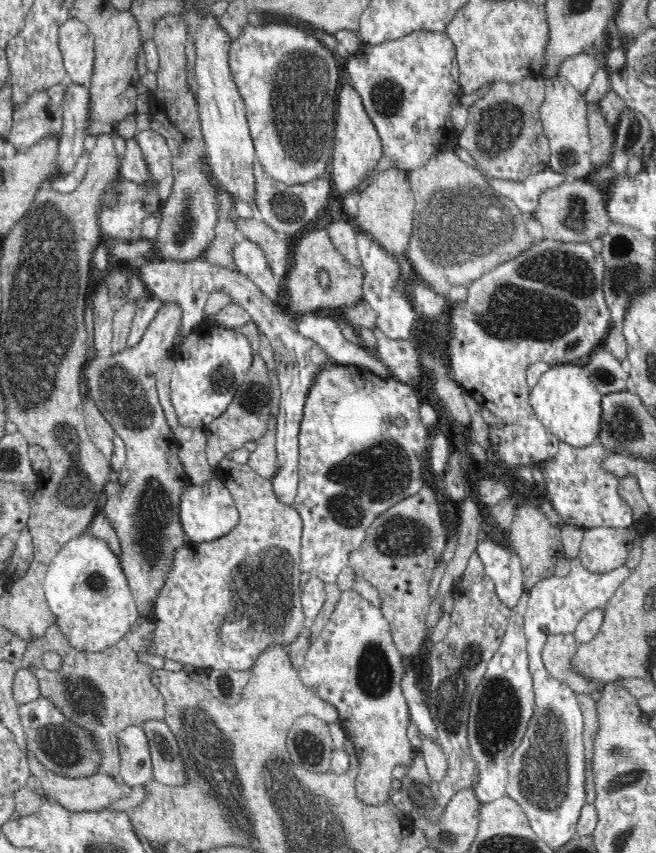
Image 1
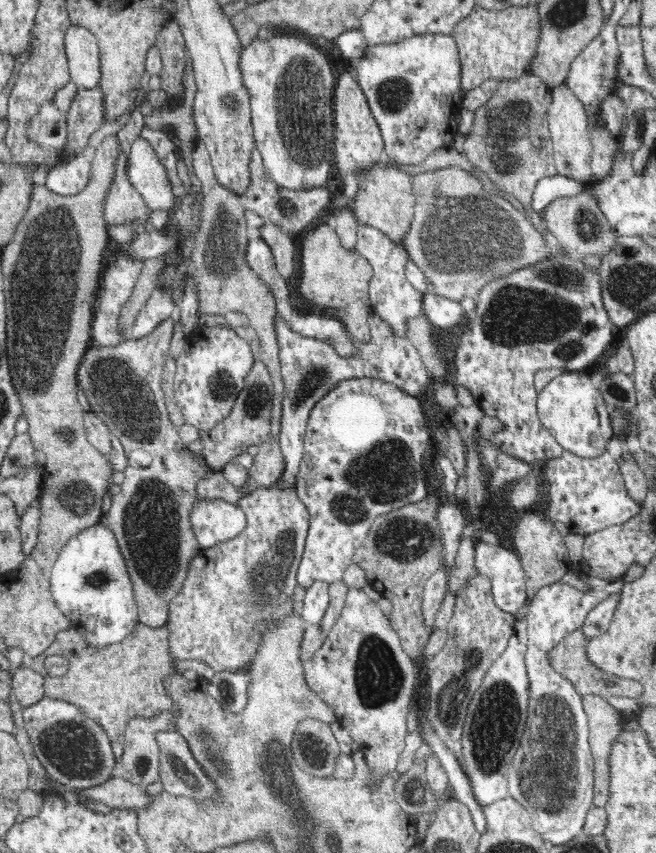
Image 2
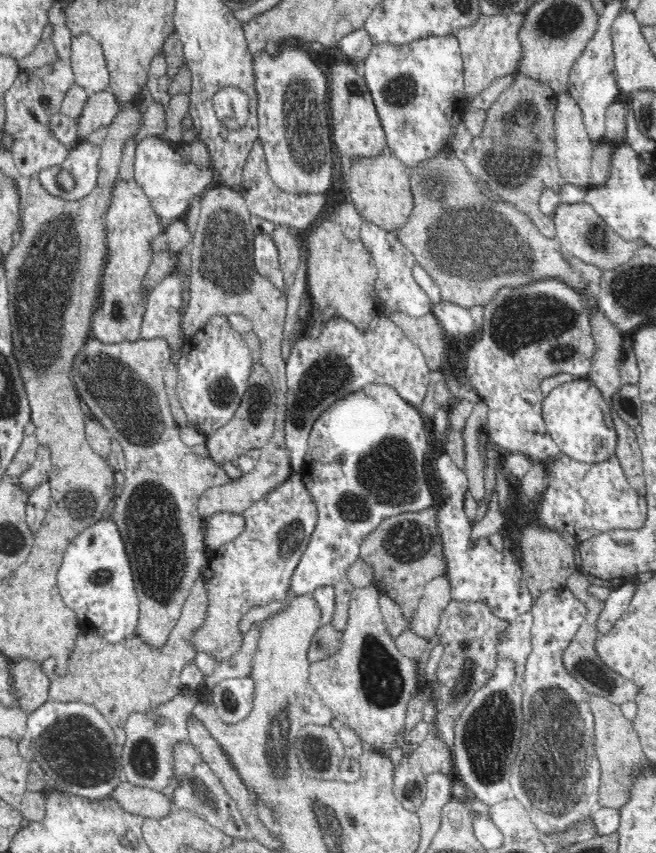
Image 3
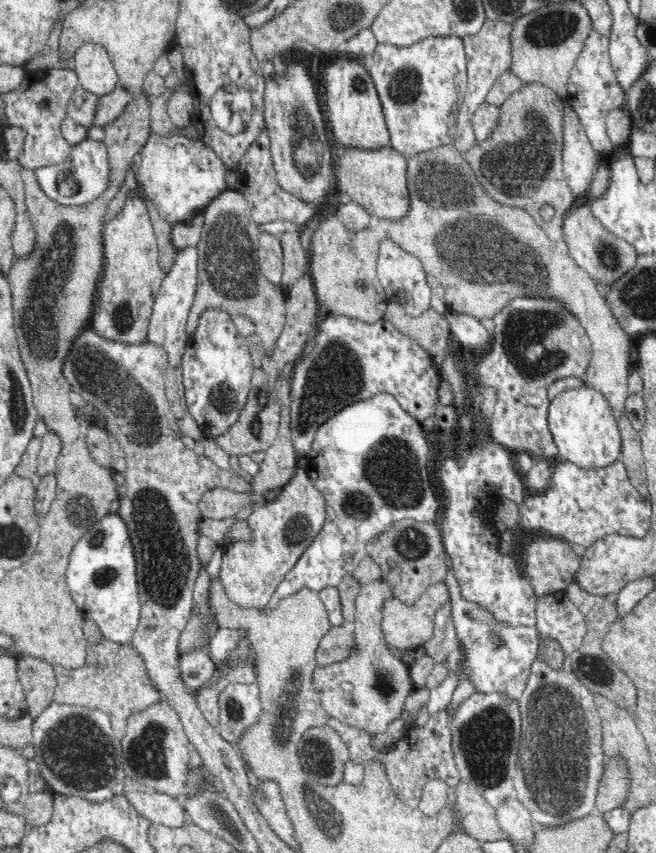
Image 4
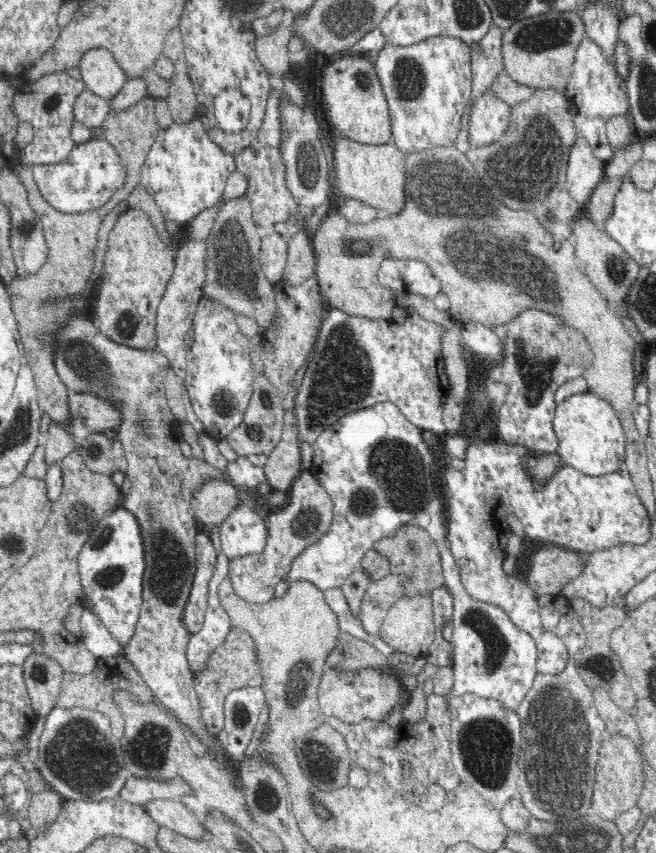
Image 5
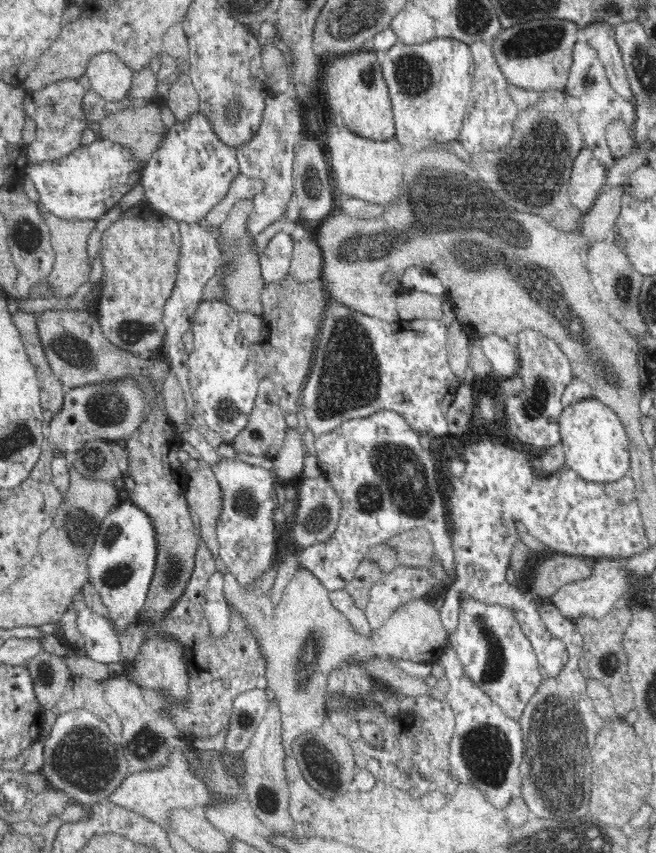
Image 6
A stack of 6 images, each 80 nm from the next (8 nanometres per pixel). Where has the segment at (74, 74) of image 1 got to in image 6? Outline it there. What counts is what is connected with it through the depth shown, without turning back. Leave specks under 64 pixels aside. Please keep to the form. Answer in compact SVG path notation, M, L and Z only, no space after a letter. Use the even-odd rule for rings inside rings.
M113 52L95 54L87 64L86 72L91 90L110 102L126 104L128 90L135 74L124 61Z

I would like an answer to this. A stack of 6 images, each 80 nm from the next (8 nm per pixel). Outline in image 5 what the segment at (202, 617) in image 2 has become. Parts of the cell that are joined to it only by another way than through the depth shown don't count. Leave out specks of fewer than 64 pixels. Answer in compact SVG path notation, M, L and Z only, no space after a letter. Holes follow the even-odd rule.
M303 442L300 447L302 471L292 482L287 491L288 502L280 507L274 507L264 516L264 523L268 529L268 540L262 554L246 554L234 560L228 560L229 571L226 576L232 582L238 596L253 603L265 603L273 598L277 585L282 582L282 576L291 569L293 560L305 548L322 538L324 532L332 524L332 497L322 487L316 475L310 471L313 464L314 447Z

